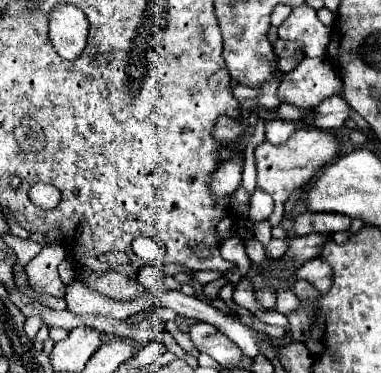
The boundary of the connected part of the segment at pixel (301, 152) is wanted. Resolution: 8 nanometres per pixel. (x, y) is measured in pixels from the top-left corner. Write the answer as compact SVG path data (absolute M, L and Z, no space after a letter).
M301 127L297 129L287 143L281 145L271 145L269 141L261 143L255 151L257 157L257 185L267 191L273 197L275 207L268 218L272 227L278 226L284 216L284 204L287 197L301 185L309 183L313 175L331 159L339 155L341 149L341 139L333 131L321 131L321 129L311 129L311 127Z

